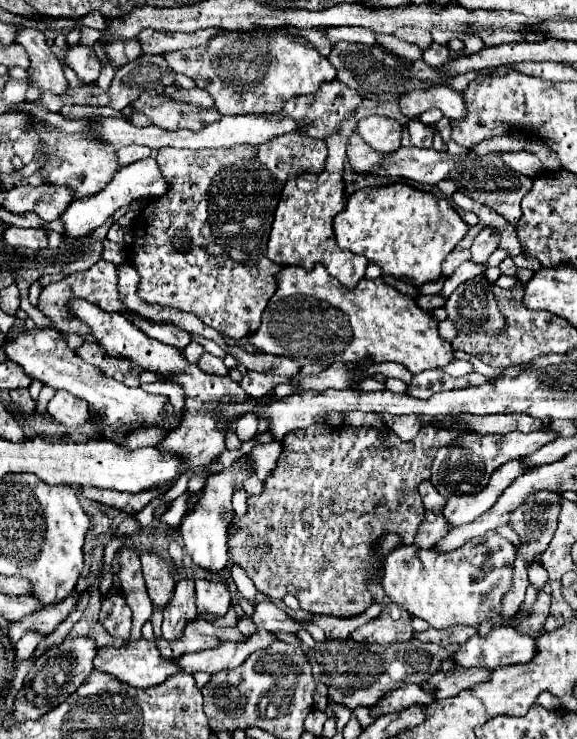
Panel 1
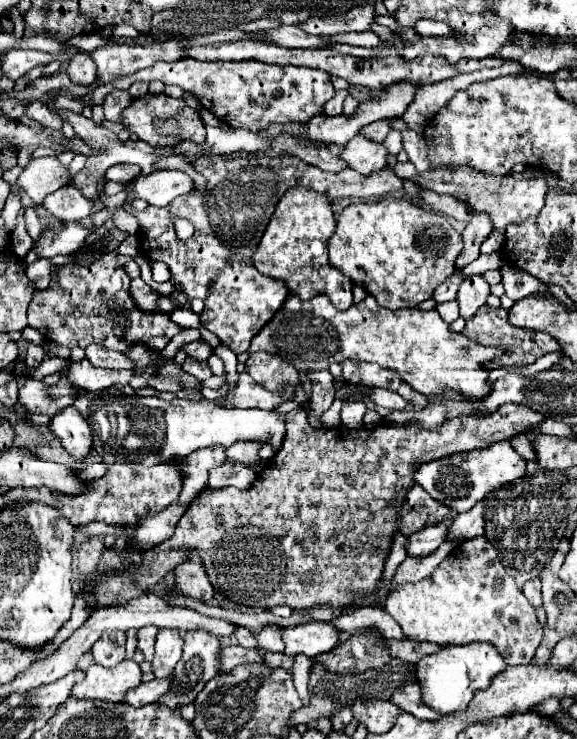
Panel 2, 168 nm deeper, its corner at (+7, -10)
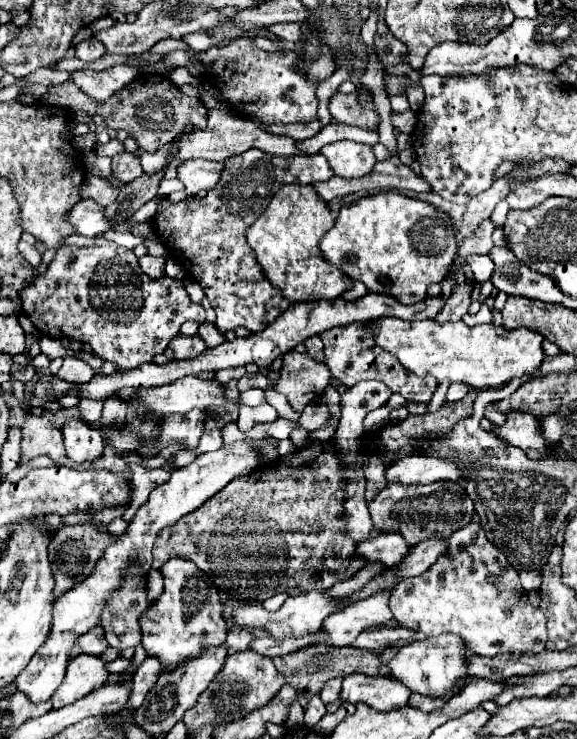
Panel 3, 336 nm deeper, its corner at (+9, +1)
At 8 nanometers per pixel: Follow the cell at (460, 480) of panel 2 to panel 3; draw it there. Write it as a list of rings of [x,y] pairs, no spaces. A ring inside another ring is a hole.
[[[412,455],[412,457],[402,457],[400,461],[386,467],[384,477],[388,483],[426,485],[434,481],[460,481],[462,469],[454,461]]]

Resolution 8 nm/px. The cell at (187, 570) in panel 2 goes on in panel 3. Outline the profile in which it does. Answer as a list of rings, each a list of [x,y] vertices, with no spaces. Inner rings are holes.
[[[170,559],[162,567],[164,593],[140,615],[142,647],[148,657],[160,657],[160,673],[176,669],[188,657],[198,657],[208,645],[220,647],[226,641],[228,625],[214,583],[204,577],[192,561]]]

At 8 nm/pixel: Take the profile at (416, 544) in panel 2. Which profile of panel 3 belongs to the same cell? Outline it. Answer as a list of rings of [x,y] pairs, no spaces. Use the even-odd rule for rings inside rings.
[[[386,533],[358,543],[356,553],[360,553],[366,563],[394,567],[410,553],[410,547],[404,543],[404,537],[400,533]]]

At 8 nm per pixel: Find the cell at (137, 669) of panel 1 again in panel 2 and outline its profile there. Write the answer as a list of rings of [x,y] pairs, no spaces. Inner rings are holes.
[[[124,660],[114,668],[92,664],[86,670],[86,678],[72,688],[72,696],[122,702],[126,692],[138,684],[142,684],[142,670],[134,660]]]

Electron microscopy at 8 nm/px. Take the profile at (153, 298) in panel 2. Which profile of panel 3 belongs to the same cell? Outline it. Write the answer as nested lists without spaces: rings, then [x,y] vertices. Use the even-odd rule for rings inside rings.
[[[144,255],[140,257],[140,267],[144,273],[148,273],[150,277],[159,279],[164,275],[164,263],[166,263],[166,255],[154,257],[154,255]]]

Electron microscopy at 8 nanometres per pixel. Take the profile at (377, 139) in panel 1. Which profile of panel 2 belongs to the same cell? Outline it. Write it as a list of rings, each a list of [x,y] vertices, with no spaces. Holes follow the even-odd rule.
[[[358,134],[344,146],[344,152],[340,156],[350,164],[350,168],[368,176],[370,172],[378,172],[380,168],[386,166],[388,150],[384,144],[366,140],[366,136]]]

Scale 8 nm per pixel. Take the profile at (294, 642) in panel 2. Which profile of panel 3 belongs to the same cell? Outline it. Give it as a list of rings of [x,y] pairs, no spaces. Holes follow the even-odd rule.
[[[376,593],[374,597],[358,601],[356,605],[348,605],[340,613],[332,613],[322,625],[322,631],[330,635],[330,645],[346,647],[364,629],[388,625],[392,619],[392,613],[388,609],[388,597],[390,593]]]

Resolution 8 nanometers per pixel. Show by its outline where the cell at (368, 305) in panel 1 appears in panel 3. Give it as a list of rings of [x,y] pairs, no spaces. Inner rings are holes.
[[[396,317],[376,319],[370,327],[376,333],[376,343],[394,353],[400,363],[418,377],[434,375],[438,381],[464,381],[474,389],[502,387],[516,377],[532,377],[544,359],[544,337],[530,329],[506,331],[498,325],[468,327],[462,321],[438,325],[432,319],[410,323]]]

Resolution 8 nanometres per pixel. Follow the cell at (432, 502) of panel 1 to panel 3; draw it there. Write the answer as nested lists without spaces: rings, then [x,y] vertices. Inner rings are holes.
[[[438,481],[432,485],[388,485],[368,505],[374,529],[380,533],[400,533],[408,545],[416,547],[418,541],[444,535],[446,539],[464,525],[474,521],[474,501],[468,497],[464,485],[452,485],[452,481]]]

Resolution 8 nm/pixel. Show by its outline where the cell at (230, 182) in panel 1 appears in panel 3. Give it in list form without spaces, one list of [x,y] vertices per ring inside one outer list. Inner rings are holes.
[[[248,149],[246,153],[230,157],[226,163],[228,165],[224,167],[222,179],[218,181],[218,185],[214,189],[208,191],[206,197],[188,197],[178,205],[172,205],[170,201],[162,201],[160,209],[154,217],[154,229],[156,229],[158,241],[168,251],[172,251],[172,255],[180,261],[184,273],[190,275],[204,289],[206,297],[210,299],[210,303],[216,311],[218,331],[226,333],[226,331],[232,331],[232,329],[242,325],[248,331],[256,333],[256,331],[262,331],[264,327],[268,327],[270,323],[274,323],[276,317],[290,307],[290,303],[262,275],[262,269],[256,261],[256,255],[246,245],[244,233],[264,213],[264,209],[268,207],[268,203],[280,191],[282,185],[290,185],[290,183],[308,185],[308,183],[314,183],[314,181],[328,181],[334,175],[334,171],[328,167],[326,157],[320,155],[320,153],[302,155],[302,157],[300,155],[280,157],[280,155],[264,153],[260,149]]]

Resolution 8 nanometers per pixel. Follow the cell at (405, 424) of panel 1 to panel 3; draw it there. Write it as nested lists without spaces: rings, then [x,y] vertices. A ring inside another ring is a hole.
[[[452,383],[450,389],[448,389],[448,395],[446,395],[446,403],[454,403],[454,401],[460,401],[472,387],[466,387],[462,383]]]

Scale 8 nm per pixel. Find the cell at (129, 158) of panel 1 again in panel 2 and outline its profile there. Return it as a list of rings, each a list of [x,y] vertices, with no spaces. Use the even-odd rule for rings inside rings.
[[[116,164],[116,166],[112,166],[112,168],[106,170],[106,180],[120,182],[120,184],[128,184],[138,174],[140,174],[138,172],[138,166],[134,166],[134,164]]]

